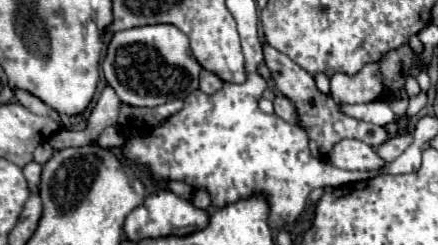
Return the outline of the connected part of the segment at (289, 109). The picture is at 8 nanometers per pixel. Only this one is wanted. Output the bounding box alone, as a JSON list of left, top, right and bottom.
[273,95,299,125]

